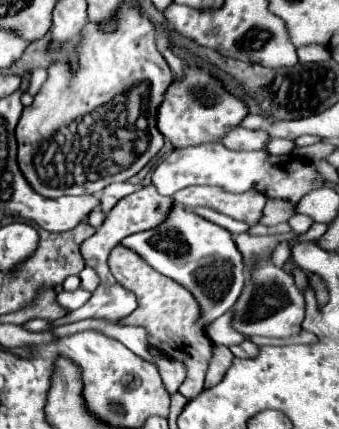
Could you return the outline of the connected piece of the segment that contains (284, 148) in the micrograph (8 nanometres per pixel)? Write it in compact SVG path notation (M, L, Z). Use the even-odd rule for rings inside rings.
M274 138L274 140L268 140L266 142L268 148L264 148L268 154L274 154L274 156L284 156L284 154L290 154L290 148L294 148L294 142L292 140L282 140L282 138Z

